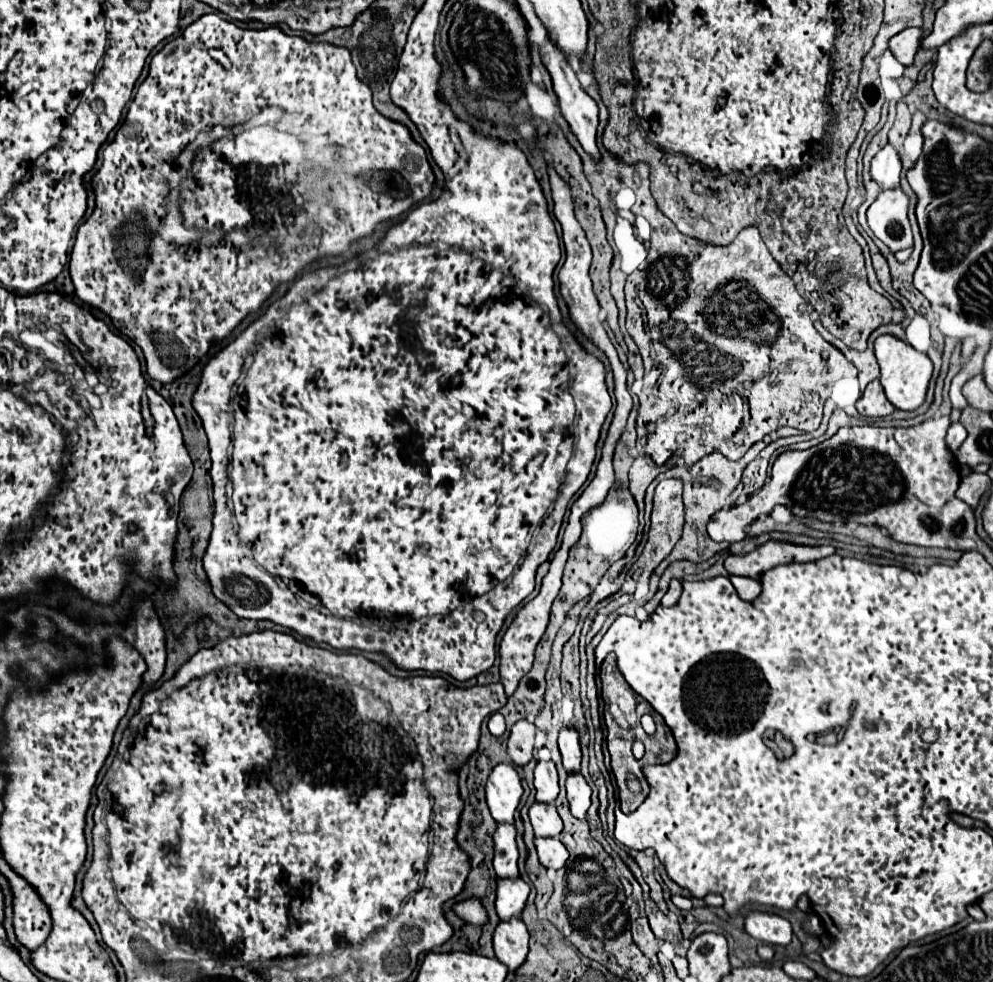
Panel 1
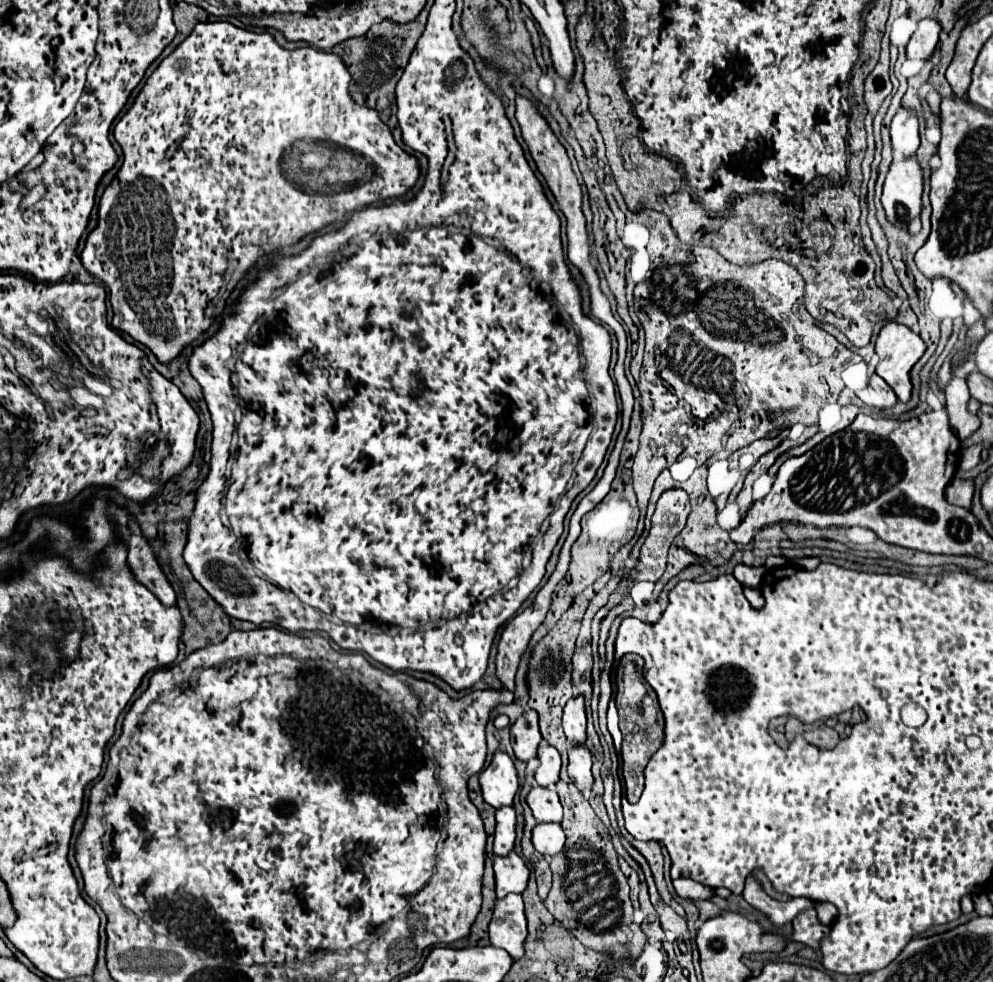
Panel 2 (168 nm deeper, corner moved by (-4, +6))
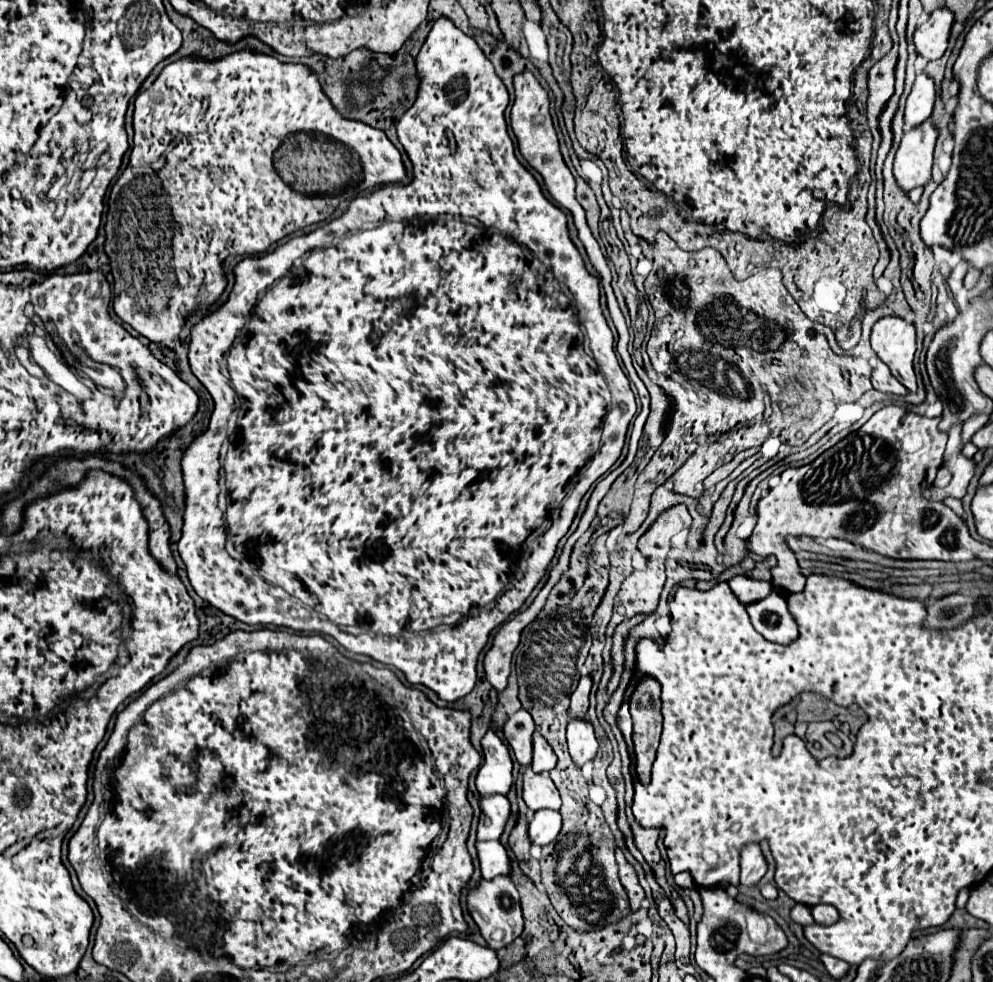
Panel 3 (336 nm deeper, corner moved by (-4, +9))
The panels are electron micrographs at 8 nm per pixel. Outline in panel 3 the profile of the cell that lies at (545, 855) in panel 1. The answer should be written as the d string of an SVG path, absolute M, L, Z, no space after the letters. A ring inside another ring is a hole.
M546 808L546 810L534 812L534 818L528 824L528 836L534 844L546 846L546 844L556 840L560 828L562 828L560 812Z

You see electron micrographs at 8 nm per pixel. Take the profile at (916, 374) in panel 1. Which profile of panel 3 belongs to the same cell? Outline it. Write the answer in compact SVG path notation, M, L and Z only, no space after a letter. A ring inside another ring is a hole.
M884 316L872 326L872 348L882 362L890 366L894 376L910 390L916 392L914 352L916 330L902 318Z

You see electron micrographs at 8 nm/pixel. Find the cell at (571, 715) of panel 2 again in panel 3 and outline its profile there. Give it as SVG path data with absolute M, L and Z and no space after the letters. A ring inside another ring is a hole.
M586 674L580 678L580 684L578 688L574 690L572 694L572 704L570 704L570 716L578 716L578 718L586 718L586 712L588 712L588 706L590 706L590 688L592 688L592 676Z

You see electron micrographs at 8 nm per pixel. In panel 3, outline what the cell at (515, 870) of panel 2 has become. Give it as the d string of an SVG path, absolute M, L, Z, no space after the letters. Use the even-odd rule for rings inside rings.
M498 840L476 842L480 872L484 880L492 880L498 874L510 874L510 860L504 846Z

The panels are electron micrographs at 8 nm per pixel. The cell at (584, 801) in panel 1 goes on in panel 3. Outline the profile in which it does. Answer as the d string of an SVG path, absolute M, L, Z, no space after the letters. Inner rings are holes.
M580 718L568 720L568 750L578 766L582 766L584 762L596 756L598 740L588 720L580 720Z

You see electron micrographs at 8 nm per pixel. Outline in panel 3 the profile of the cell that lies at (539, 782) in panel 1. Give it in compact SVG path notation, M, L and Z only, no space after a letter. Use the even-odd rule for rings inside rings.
M538 732L534 734L532 744L534 744L534 748L532 748L532 764L530 764L532 770L538 772L538 774L540 772L550 772L554 768L554 764L556 764L556 756L554 756L550 744Z

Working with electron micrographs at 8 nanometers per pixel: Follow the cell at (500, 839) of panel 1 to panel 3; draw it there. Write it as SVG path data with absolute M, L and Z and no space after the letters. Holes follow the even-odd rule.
M502 794L480 796L480 822L478 840L498 840L510 814L510 802Z

